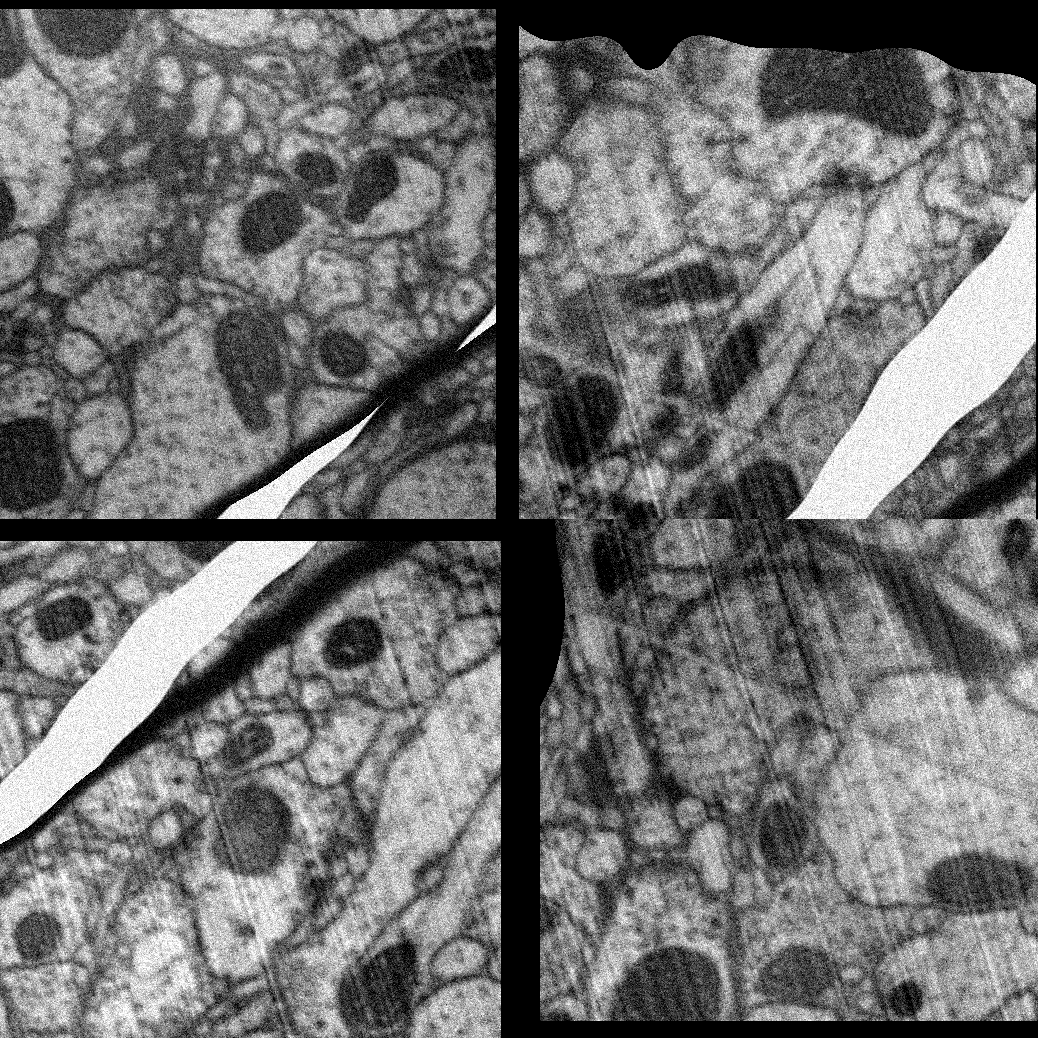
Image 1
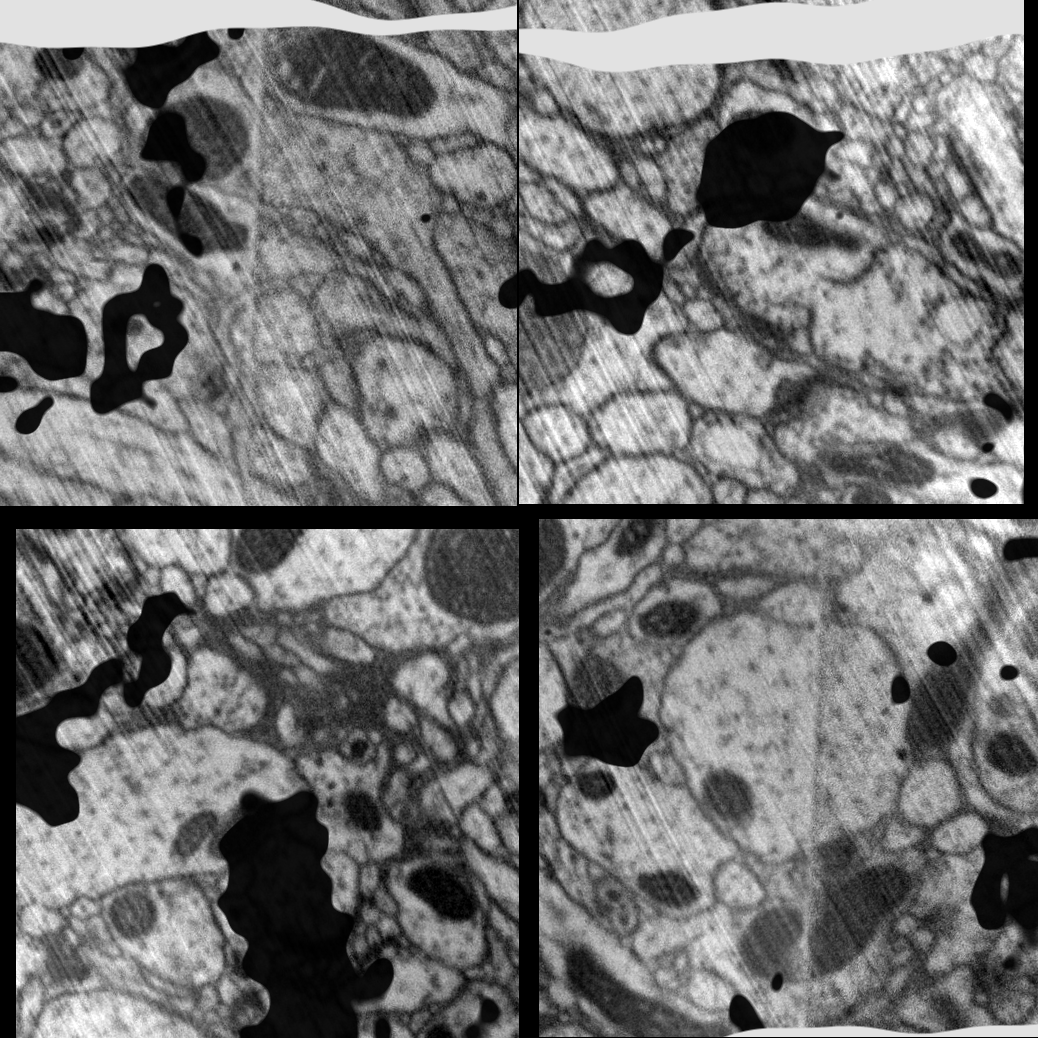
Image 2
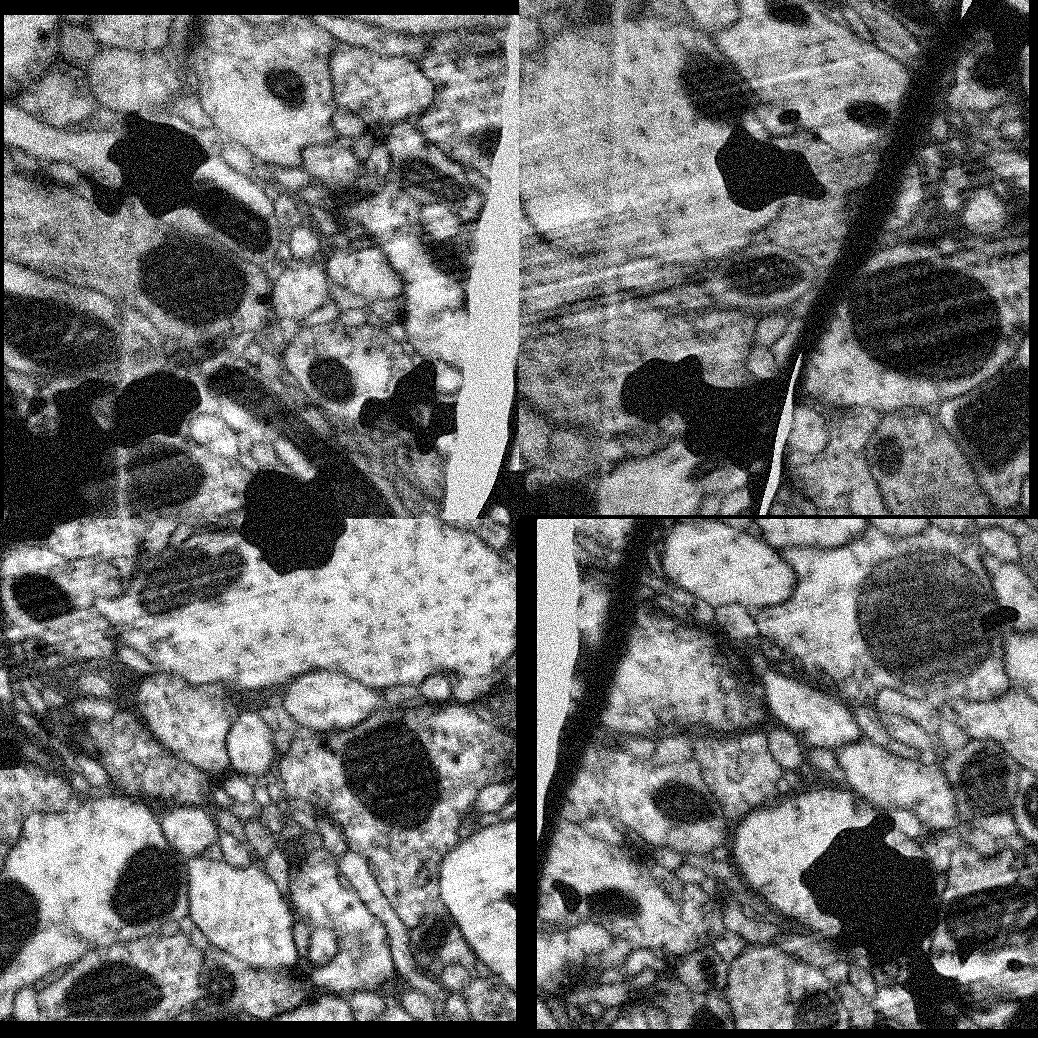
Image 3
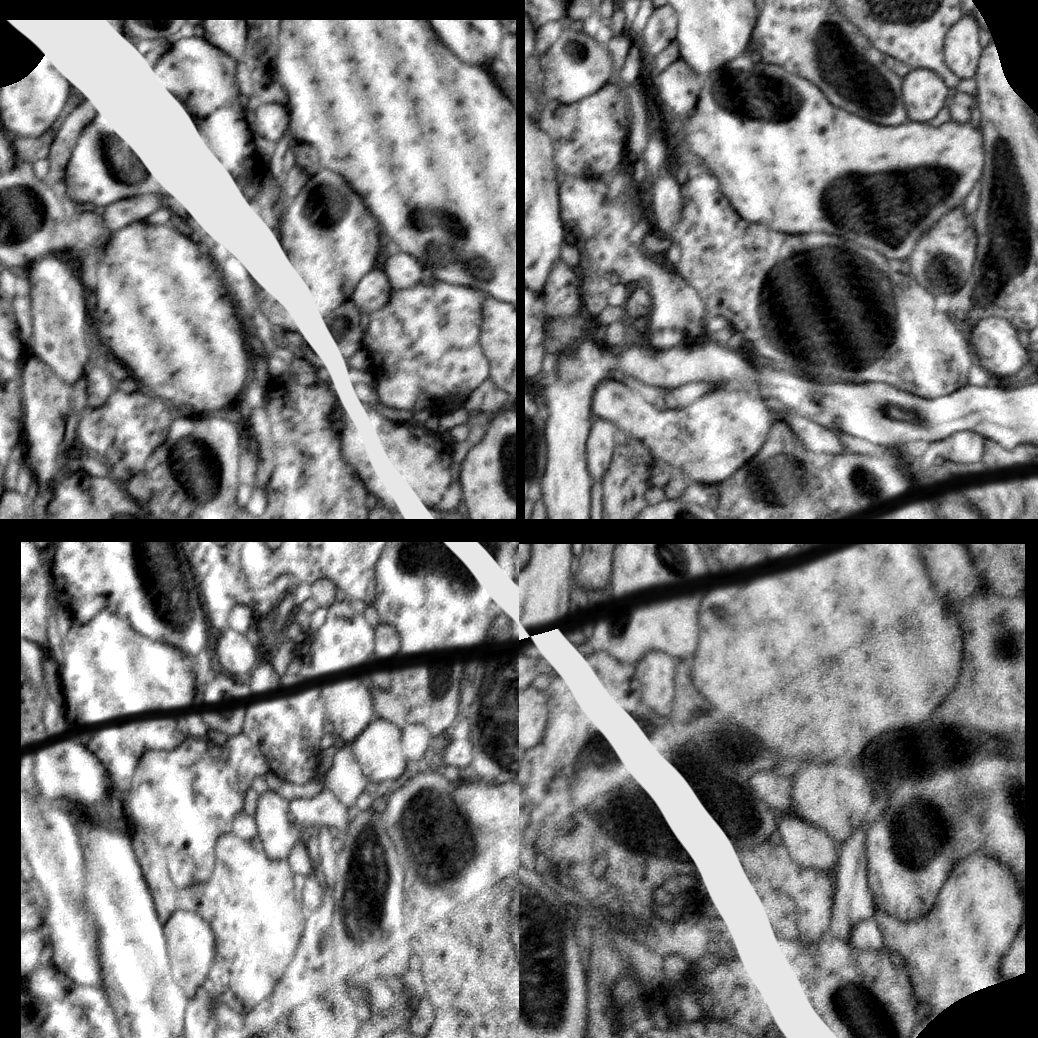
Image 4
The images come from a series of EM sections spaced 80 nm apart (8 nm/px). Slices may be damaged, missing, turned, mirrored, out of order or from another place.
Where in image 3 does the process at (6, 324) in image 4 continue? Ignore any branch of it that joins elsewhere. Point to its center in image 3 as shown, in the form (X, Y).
(902, 729)

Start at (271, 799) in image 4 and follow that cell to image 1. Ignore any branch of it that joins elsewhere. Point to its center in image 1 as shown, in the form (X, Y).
(269, 675)

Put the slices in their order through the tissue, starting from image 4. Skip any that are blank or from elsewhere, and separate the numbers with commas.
4, 2, 3, 1

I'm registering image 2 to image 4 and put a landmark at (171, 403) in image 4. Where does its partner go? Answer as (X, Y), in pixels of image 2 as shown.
(704, 115)

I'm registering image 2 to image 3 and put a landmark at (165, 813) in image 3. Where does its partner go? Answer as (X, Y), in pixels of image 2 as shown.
(241, 610)

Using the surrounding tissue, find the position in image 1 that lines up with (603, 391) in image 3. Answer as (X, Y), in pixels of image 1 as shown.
(699, 654)

